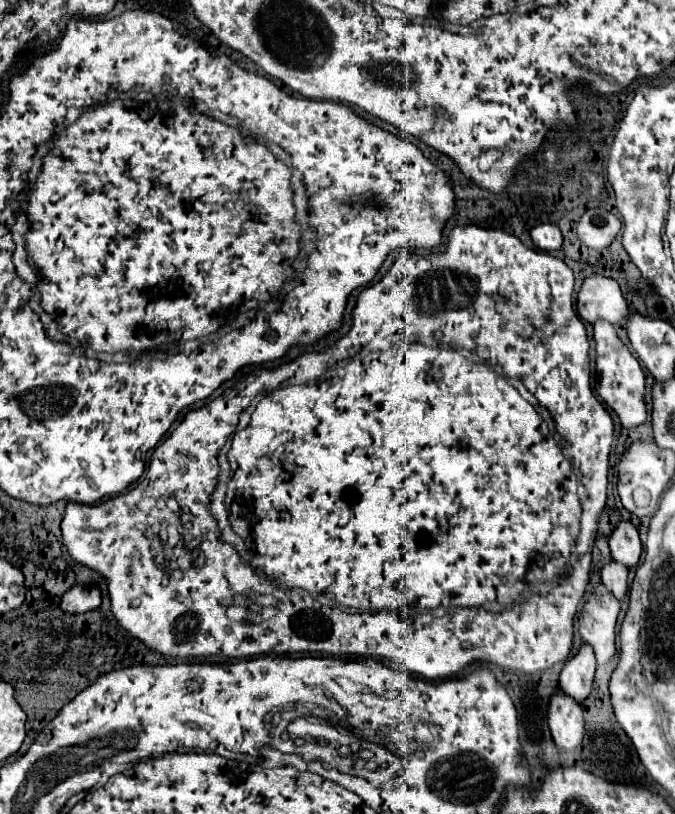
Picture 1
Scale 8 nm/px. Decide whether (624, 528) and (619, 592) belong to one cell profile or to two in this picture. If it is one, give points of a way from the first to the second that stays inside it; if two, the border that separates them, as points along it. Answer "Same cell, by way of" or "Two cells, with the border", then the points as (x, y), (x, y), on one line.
Two cells, with the border (613, 559), (617, 560), (618, 562), (621, 562), (621, 564), (624, 564), (624, 566), (629, 567)

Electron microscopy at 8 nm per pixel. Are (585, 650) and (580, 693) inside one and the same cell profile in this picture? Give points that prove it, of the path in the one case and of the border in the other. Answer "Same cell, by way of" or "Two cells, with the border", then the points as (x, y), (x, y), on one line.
Same cell, by way of (576, 688)

